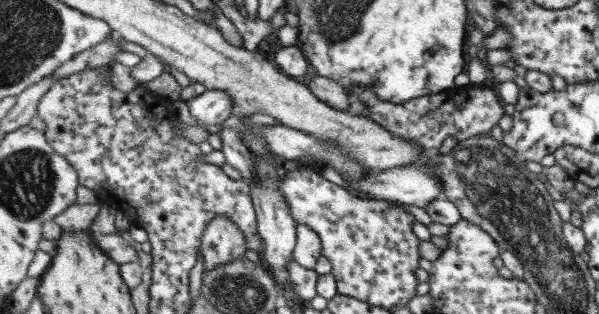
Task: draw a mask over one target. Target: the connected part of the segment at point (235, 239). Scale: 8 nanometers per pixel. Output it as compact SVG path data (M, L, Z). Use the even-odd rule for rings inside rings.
M220 216L204 230L201 252L204 258L204 272L217 270L220 266L241 258L248 250L244 232L228 218Z

